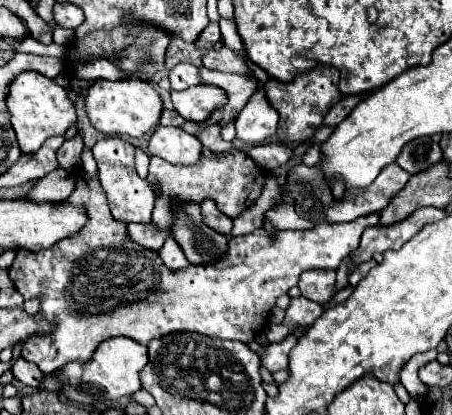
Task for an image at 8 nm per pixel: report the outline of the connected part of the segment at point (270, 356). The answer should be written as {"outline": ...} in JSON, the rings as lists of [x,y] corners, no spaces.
{"outline":[[[288,335],[284,341],[280,343],[270,343],[260,359],[262,359],[262,367],[266,367],[270,373],[276,373],[280,369],[288,369],[288,361],[290,361],[290,351],[294,349],[294,345],[298,343],[298,339],[294,335]]]}

